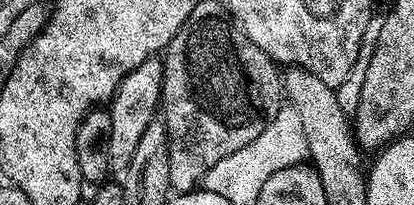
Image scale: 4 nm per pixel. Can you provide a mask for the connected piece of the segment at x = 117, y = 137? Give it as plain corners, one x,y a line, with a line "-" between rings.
153,56
142,60
134,72
124,77
119,89
110,100
110,136
108,137
108,168
113,175
123,175
130,168
130,160
134,160
134,152
142,141
142,134
157,117
160,108
160,93
164,83
164,63

